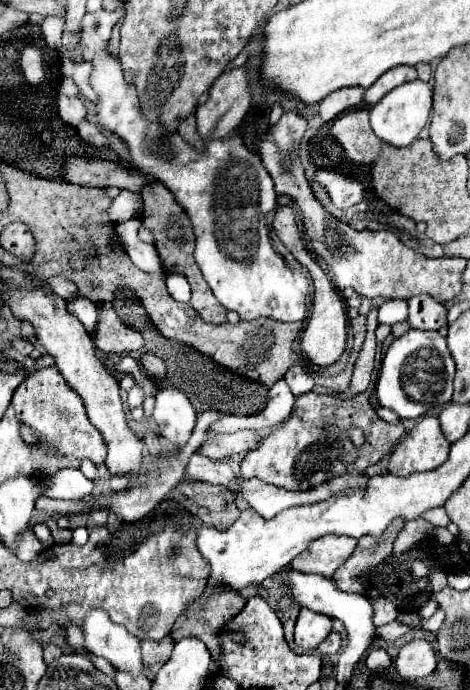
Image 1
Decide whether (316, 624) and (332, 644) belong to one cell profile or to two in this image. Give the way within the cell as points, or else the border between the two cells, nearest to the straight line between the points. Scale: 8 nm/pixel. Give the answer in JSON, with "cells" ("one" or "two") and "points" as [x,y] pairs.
{"cells":"two","points":[[317,652],[317,647],[329,636],[329,633],[331,633],[331,631],[333,630]]}

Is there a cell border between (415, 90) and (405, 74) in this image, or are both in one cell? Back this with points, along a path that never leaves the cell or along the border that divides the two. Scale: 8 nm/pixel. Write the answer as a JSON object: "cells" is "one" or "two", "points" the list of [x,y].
{"cells":"two","points":[[367,107],[378,103],[395,87],[418,79]]}

